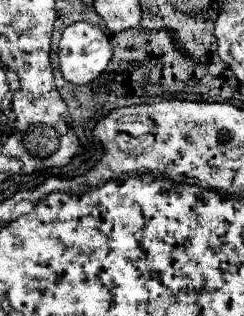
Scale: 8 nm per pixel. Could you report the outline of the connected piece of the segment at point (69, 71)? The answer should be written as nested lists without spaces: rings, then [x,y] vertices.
[[[88,22],[70,24],[58,46],[62,76],[72,84],[90,84],[112,58],[112,46],[106,34]]]

